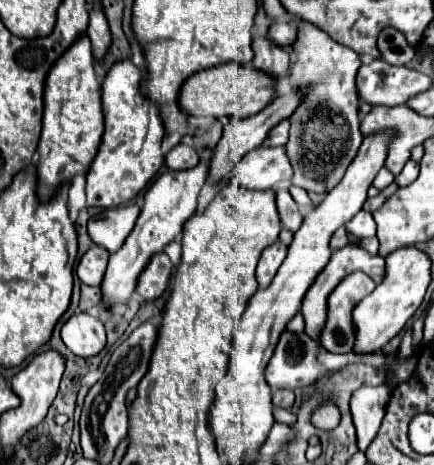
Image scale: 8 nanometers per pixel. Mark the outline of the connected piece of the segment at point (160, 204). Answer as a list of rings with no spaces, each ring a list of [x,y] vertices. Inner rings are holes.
[[[209,155],[193,169],[189,171],[167,171],[163,173],[145,193],[145,205],[141,209],[141,215],[129,233],[125,245],[109,257],[107,273],[101,283],[103,289],[103,301],[109,307],[121,307],[127,303],[129,295],[135,291],[137,279],[147,267],[149,259],[155,253],[161,253],[167,243],[177,239],[183,231],[183,223],[193,215],[197,207],[197,197],[201,187],[205,185],[207,179],[207,165],[209,165]]]

